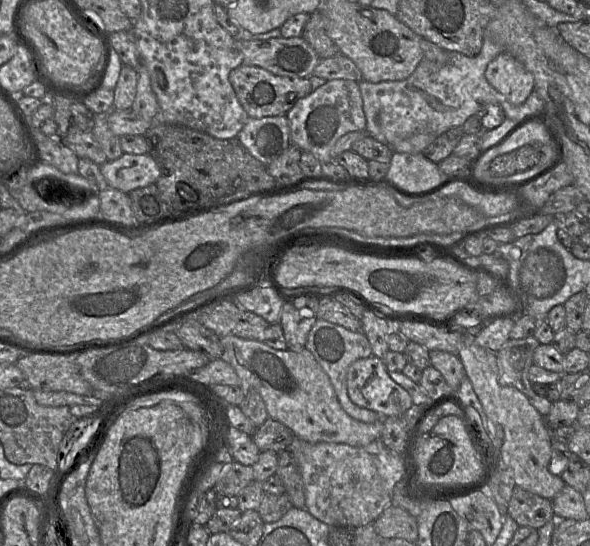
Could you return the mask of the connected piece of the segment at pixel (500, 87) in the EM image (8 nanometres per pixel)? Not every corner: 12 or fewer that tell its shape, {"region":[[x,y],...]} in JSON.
{"region":[[506,51],[485,77],[516,106],[534,91],[533,74]]}

